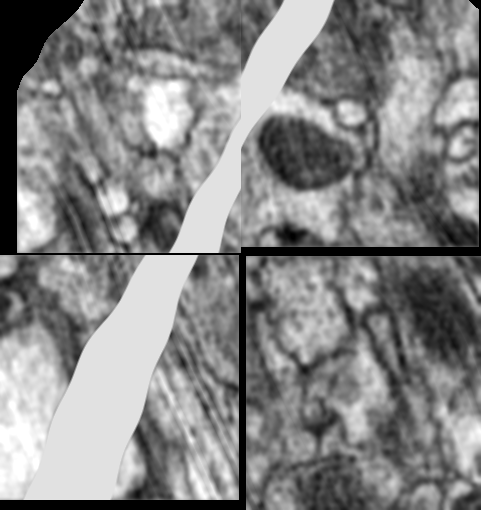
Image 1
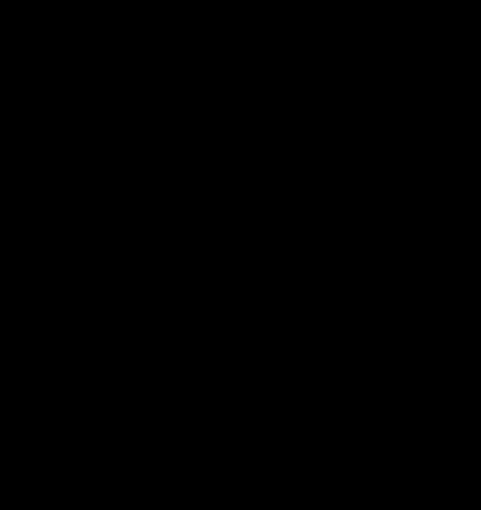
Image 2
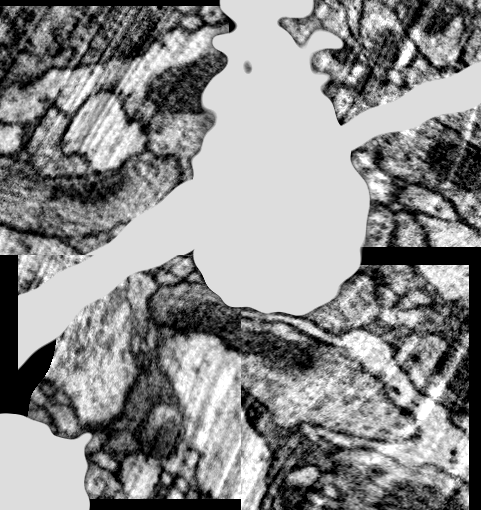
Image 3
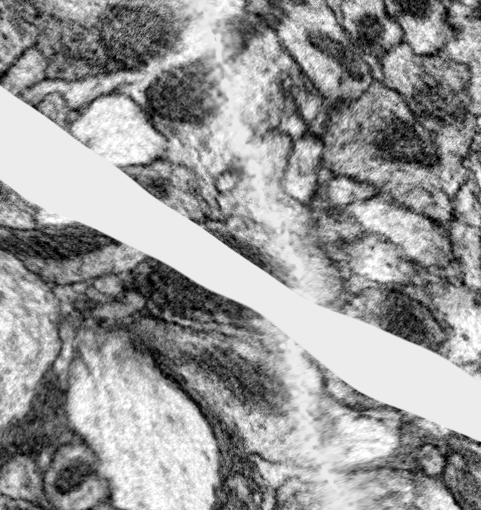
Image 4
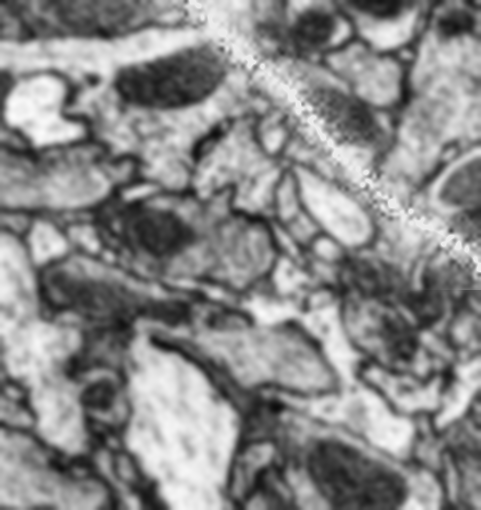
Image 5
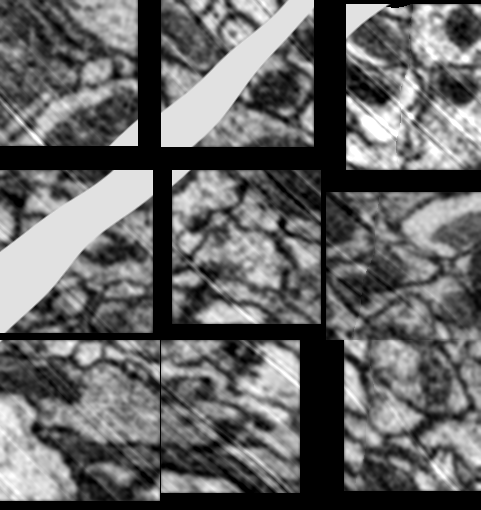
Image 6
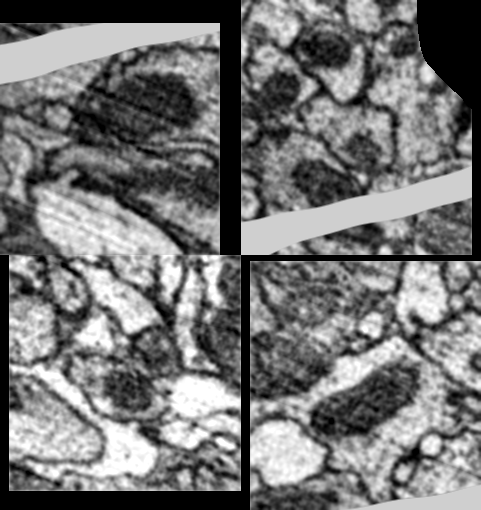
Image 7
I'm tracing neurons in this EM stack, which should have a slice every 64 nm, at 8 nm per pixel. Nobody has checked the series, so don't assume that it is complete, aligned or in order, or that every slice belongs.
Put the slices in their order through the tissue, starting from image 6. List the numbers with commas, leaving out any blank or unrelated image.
6, 1, 5, 3, 7, 4

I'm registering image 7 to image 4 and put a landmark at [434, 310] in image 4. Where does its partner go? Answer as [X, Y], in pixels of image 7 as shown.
[151, 379]

